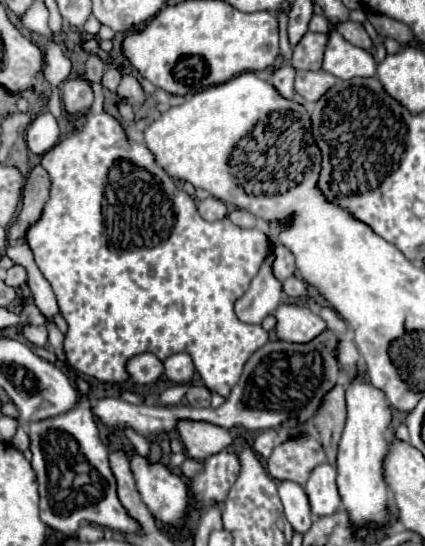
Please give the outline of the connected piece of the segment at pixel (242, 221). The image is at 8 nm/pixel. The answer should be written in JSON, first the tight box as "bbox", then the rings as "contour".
{"bbox":[228,209,258,229],"contour":[[[238,209],[238,211],[232,211],[228,217],[230,217],[230,221],[232,221],[234,225],[238,225],[238,227],[244,227],[244,229],[250,229],[250,227],[256,227],[256,225],[258,225],[258,217],[254,217],[252,213],[248,213],[248,211],[242,211],[242,209]]]}

